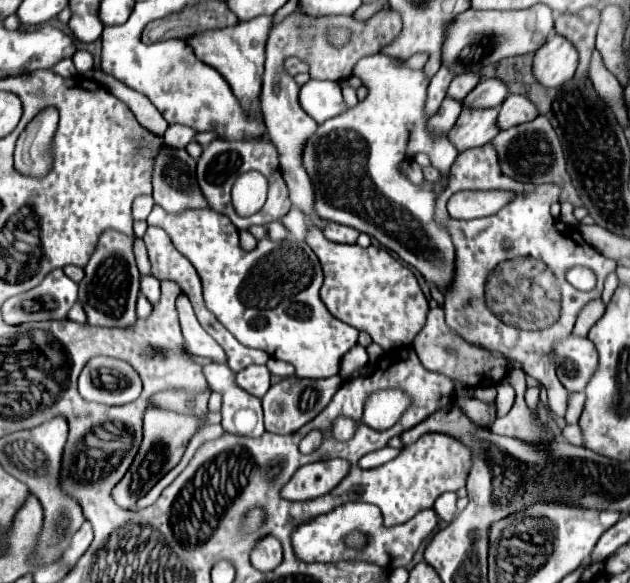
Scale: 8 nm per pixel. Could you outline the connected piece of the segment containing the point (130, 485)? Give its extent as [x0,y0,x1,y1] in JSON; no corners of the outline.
[113,403,221,509]

